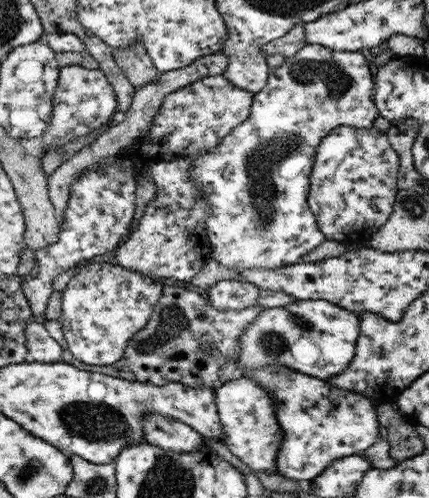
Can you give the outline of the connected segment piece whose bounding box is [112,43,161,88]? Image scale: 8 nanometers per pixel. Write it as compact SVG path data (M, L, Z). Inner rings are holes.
M142 43L112 49L115 61L124 71L126 78L134 88L153 82L161 73L152 64L150 55Z

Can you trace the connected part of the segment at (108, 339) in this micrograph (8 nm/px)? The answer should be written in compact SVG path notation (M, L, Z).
M91 263L78 267L76 275L67 283L62 293L62 312L59 324L63 330L68 350L86 364L106 366L114 364L126 353L130 340L146 328L155 306L163 296L164 283L142 273L128 270L115 263Z

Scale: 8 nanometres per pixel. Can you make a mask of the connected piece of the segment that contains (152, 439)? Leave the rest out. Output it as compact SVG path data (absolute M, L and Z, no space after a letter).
M152 413L146 417L144 429L148 444L188 454L202 450L202 446L205 446L204 437L188 424L168 420L167 416L160 413Z

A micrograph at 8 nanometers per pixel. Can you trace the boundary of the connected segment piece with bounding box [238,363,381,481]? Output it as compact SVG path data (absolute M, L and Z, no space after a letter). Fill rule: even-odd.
M278 363L264 365L244 374L238 372L238 375L262 383L271 396L279 400L278 416L280 424L283 424L283 442L279 446L278 473L290 481L311 481L314 477L320 476L336 458L362 454L381 439L380 405L363 394L342 390L328 381L290 370Z

